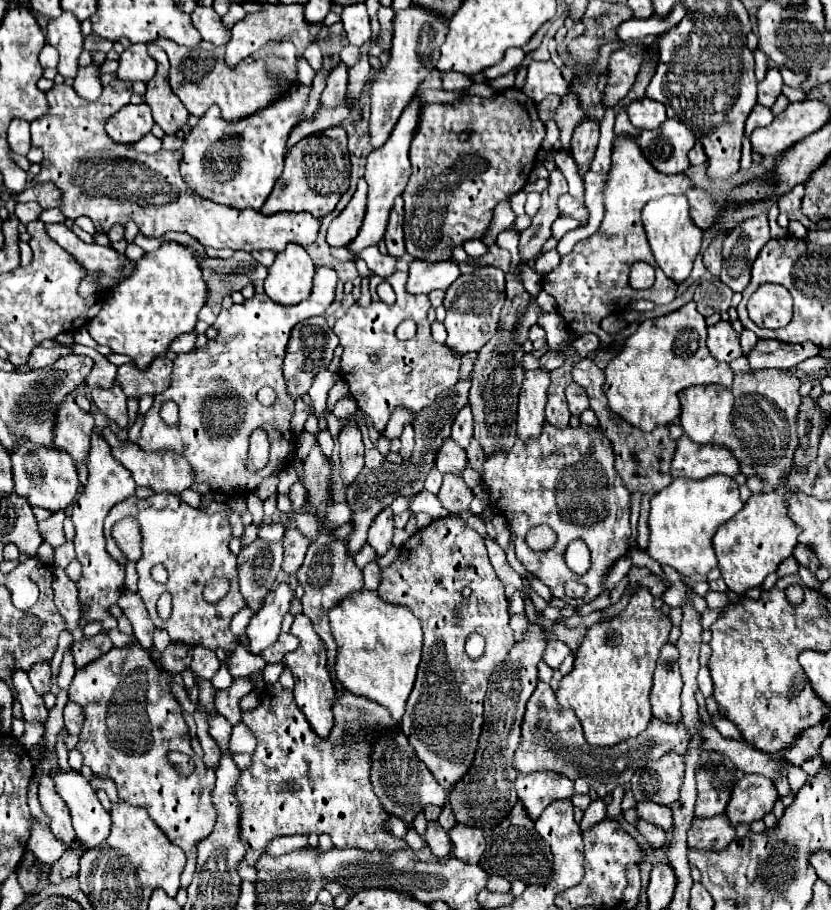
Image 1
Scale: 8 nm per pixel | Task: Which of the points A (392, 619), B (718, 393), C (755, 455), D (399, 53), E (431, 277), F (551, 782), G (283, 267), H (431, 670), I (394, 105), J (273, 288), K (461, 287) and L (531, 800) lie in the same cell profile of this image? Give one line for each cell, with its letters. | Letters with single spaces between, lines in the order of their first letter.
A
B C
D I
E
F L
G J
H
K

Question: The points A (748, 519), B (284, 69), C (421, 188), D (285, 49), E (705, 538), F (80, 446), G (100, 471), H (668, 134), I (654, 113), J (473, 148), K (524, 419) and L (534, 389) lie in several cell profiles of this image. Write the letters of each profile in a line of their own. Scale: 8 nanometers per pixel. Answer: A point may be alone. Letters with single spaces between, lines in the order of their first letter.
A
B D
C J
E
F
G
H
I
K L

